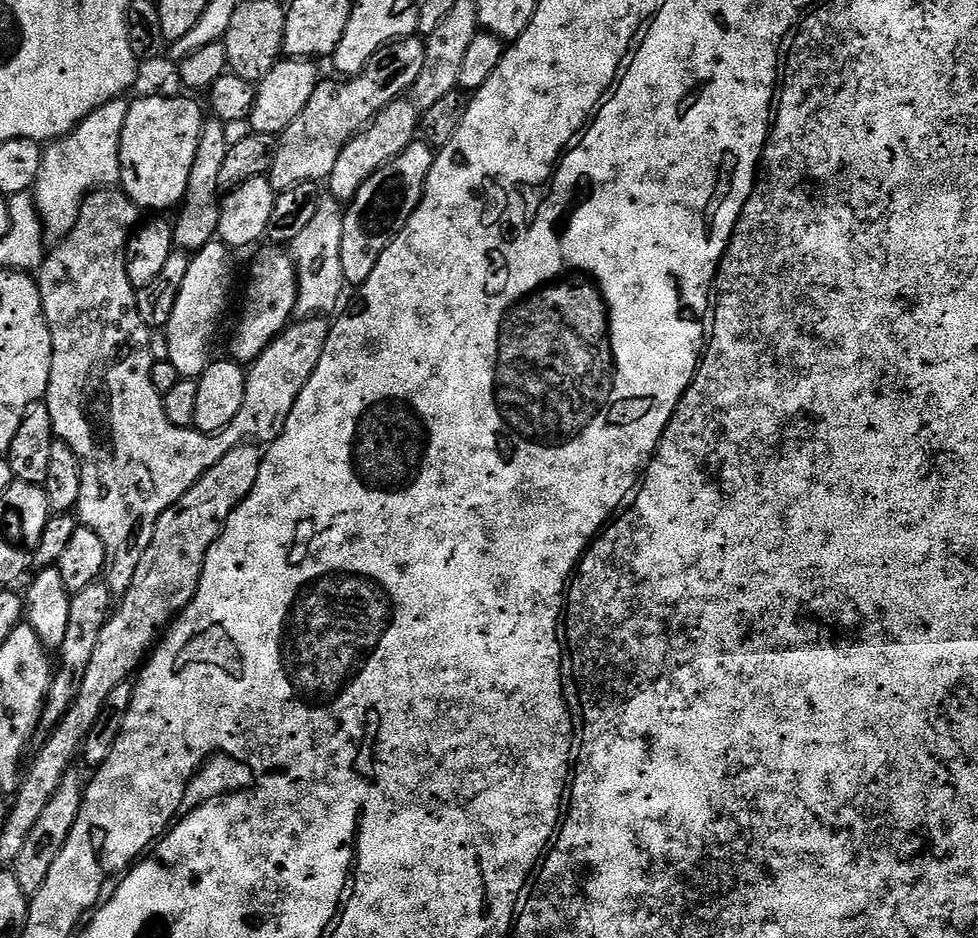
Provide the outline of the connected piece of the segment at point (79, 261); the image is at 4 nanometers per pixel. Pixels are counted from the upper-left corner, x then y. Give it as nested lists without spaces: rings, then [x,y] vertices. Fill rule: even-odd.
[[[105,187],[89,192],[73,228],[55,245],[57,248],[53,252],[51,249],[45,255],[44,264],[38,271],[42,310],[52,339],[52,365],[46,397],[52,431],[55,439],[65,440],[80,459],[82,494],[78,494],[75,511],[79,523],[94,530],[106,546],[102,580],[116,598],[130,590],[134,570],[138,570],[138,562],[142,562],[142,554],[146,554],[146,546],[150,546],[150,538],[154,538],[158,518],[162,518],[162,514],[166,514],[166,510],[170,510],[170,506],[174,506],[174,502],[178,502],[210,466],[218,466],[218,462],[240,444],[255,442],[267,446],[282,434],[286,418],[290,418],[290,410],[294,410],[294,402],[298,402],[298,394],[302,394],[302,386],[310,382],[310,374],[314,374],[314,366],[318,366],[318,358],[322,358],[330,327],[324,318],[300,318],[289,323],[247,369],[242,410],[234,414],[230,426],[220,432],[197,432],[195,427],[174,426],[174,422],[166,418],[164,397],[154,390],[154,382],[150,382],[154,363],[151,331],[146,322],[142,322],[142,314],[138,314],[137,289],[132,287],[126,274],[128,239],[141,220],[141,209],[123,190]]]

